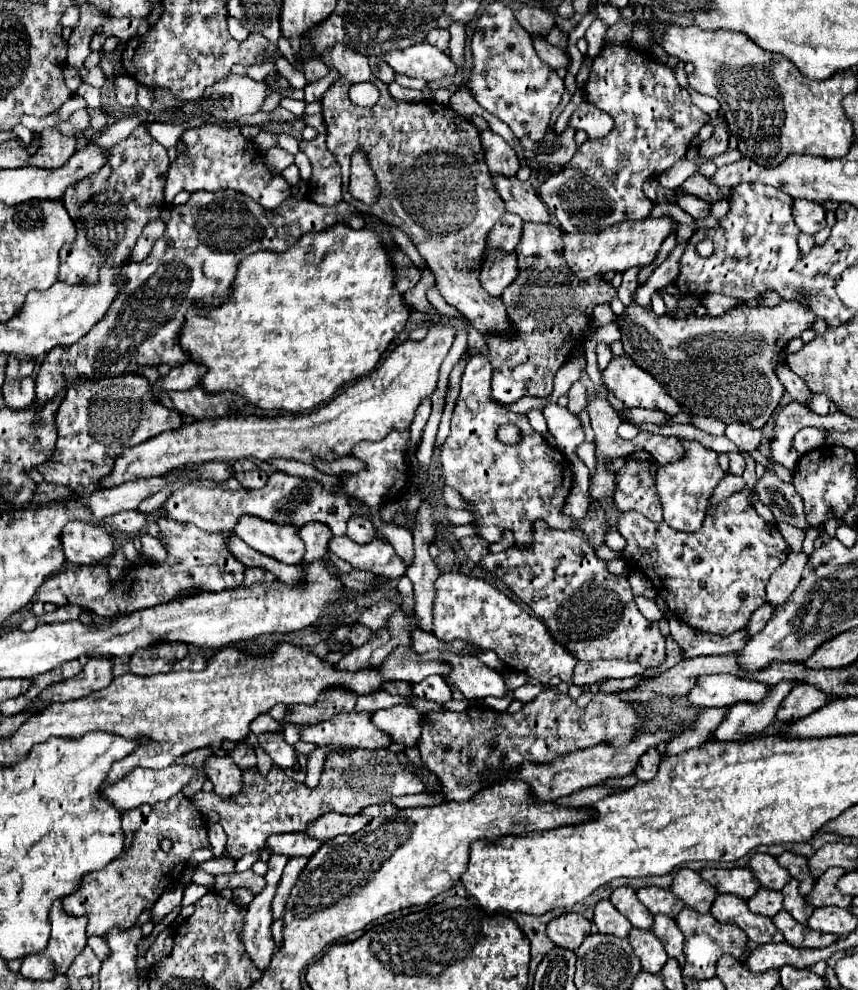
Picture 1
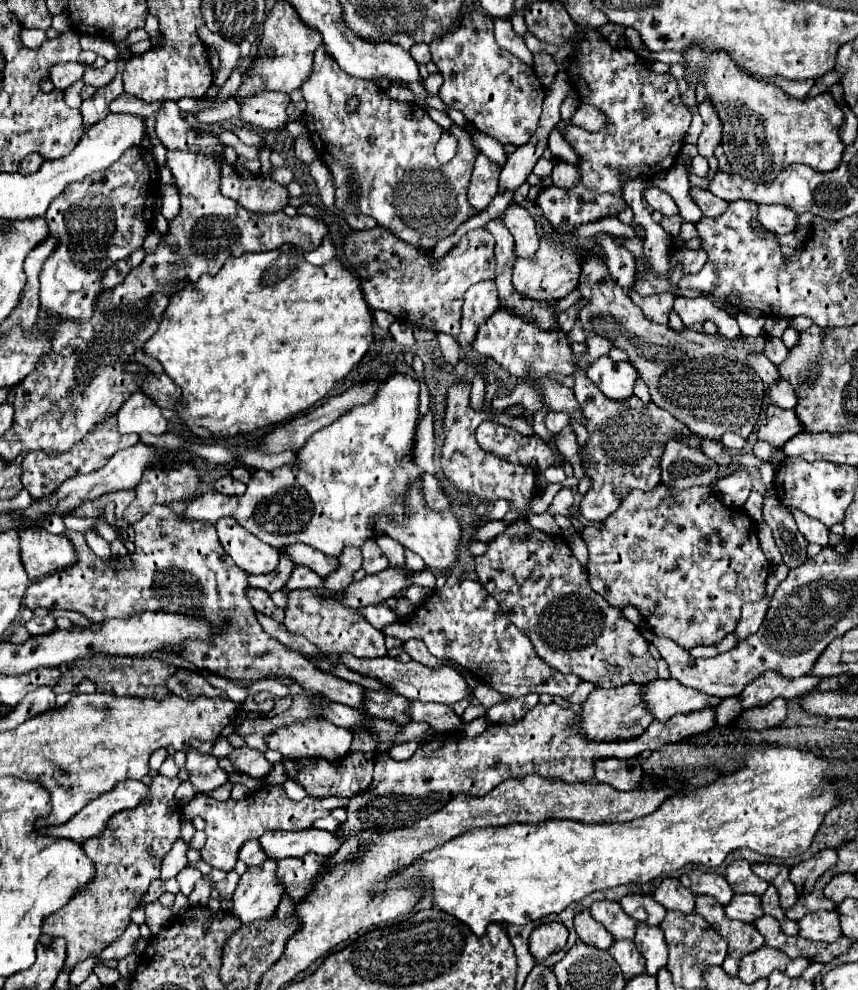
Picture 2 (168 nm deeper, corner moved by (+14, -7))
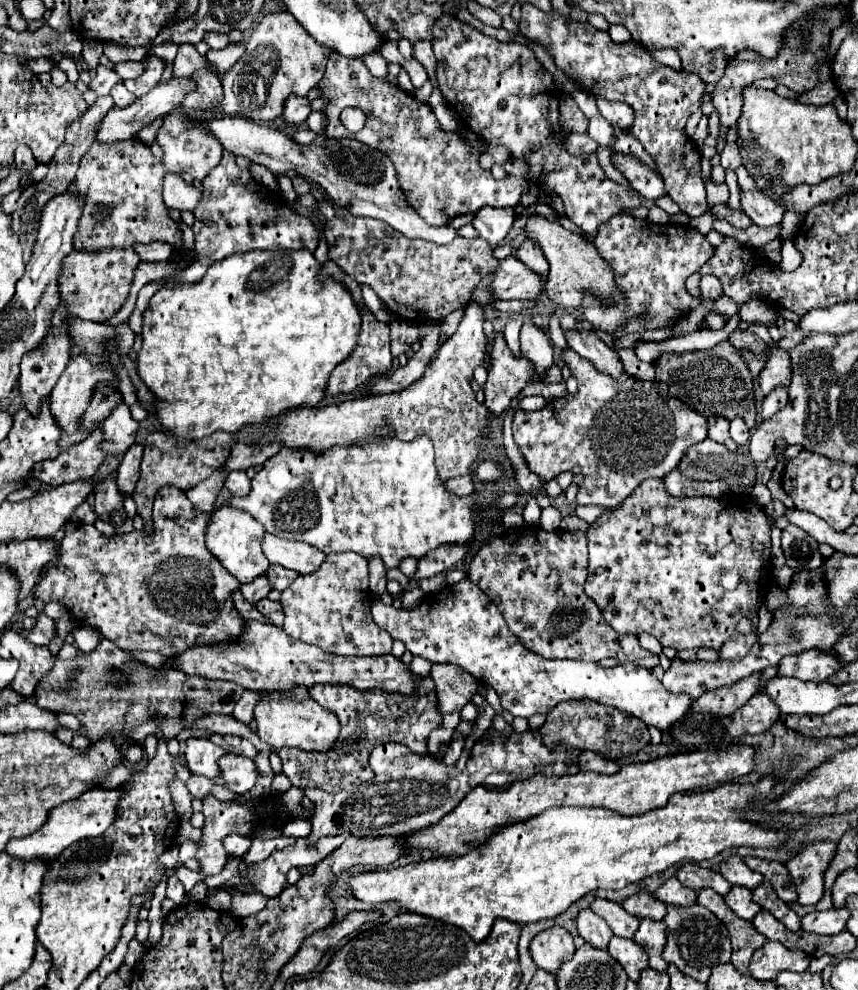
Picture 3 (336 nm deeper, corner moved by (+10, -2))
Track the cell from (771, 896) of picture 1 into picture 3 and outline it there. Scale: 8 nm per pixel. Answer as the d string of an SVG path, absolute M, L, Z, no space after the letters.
M733 886L731 892L725 896L725 902L739 918L745 918L745 920L751 920L755 914L761 912L761 906L753 902L751 890L743 886Z

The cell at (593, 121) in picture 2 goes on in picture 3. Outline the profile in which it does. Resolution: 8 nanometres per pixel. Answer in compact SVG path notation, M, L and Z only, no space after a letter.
M599 98L597 108L599 108L599 114L609 124L617 124L621 130L625 130L633 124L633 110L631 110L631 106L623 104L623 102L609 102L609 100Z

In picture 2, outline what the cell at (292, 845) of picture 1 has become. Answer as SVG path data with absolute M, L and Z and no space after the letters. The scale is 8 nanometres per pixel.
M247 841L239 849L239 859L245 861L245 865L259 865L265 861L265 853L261 853L261 845L257 845L257 841Z

